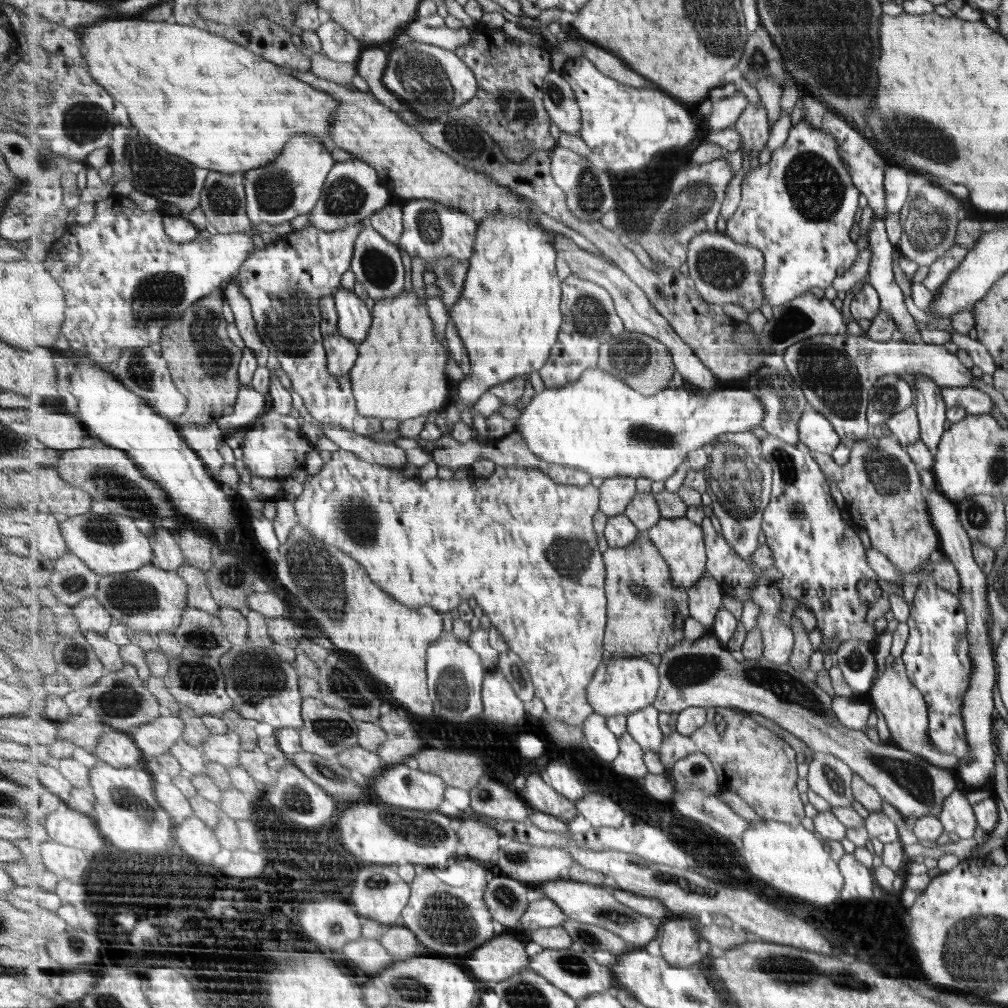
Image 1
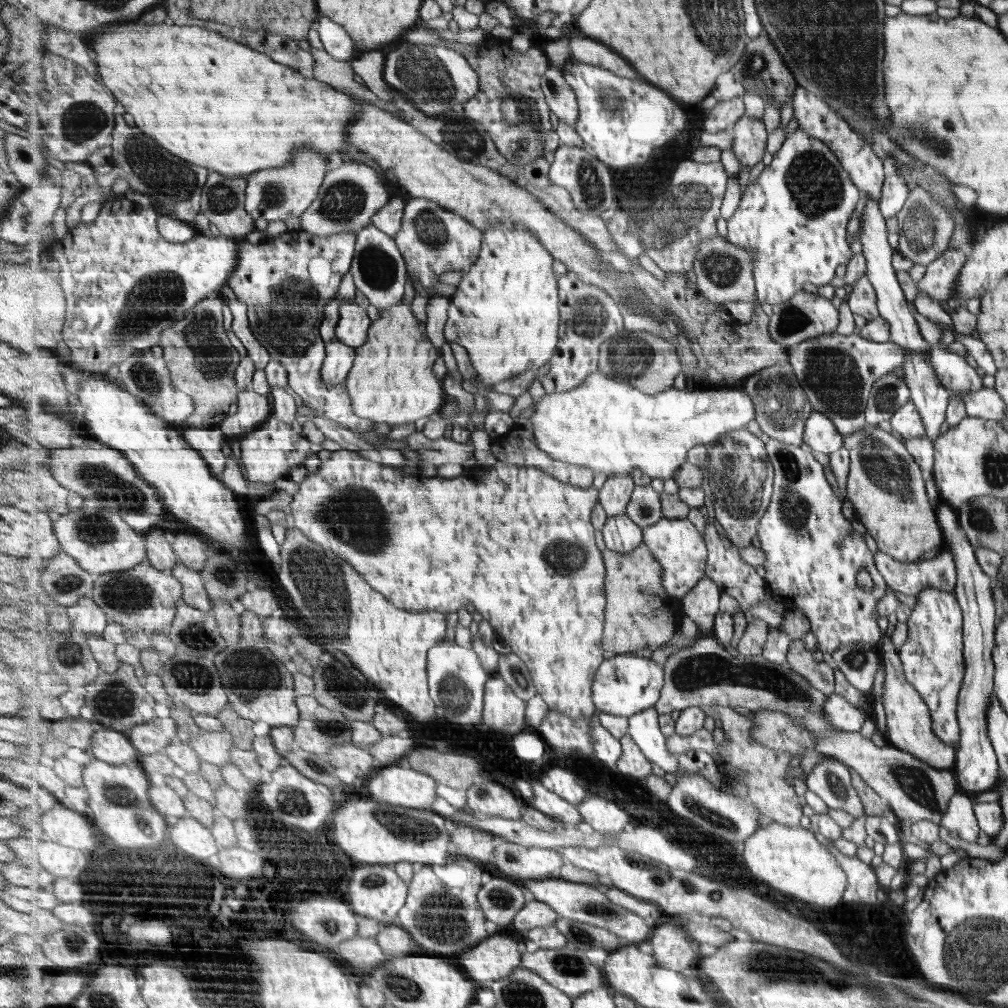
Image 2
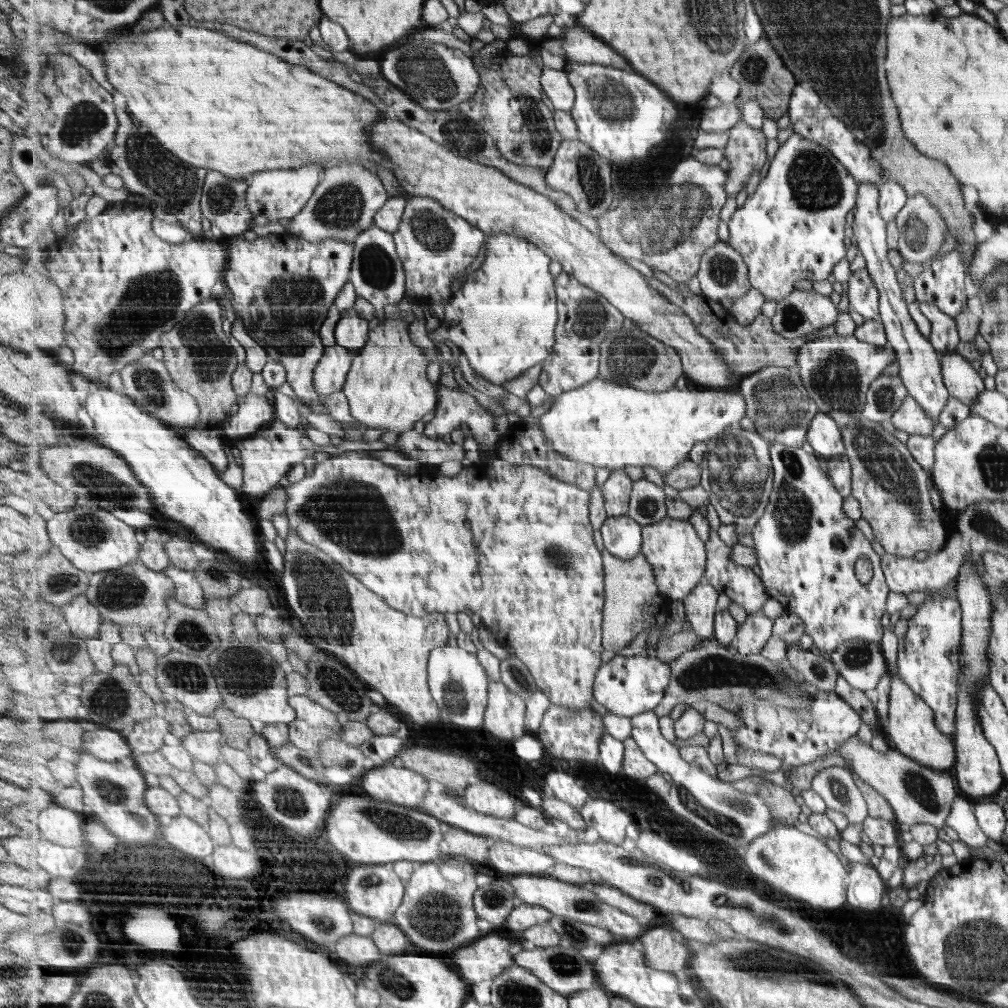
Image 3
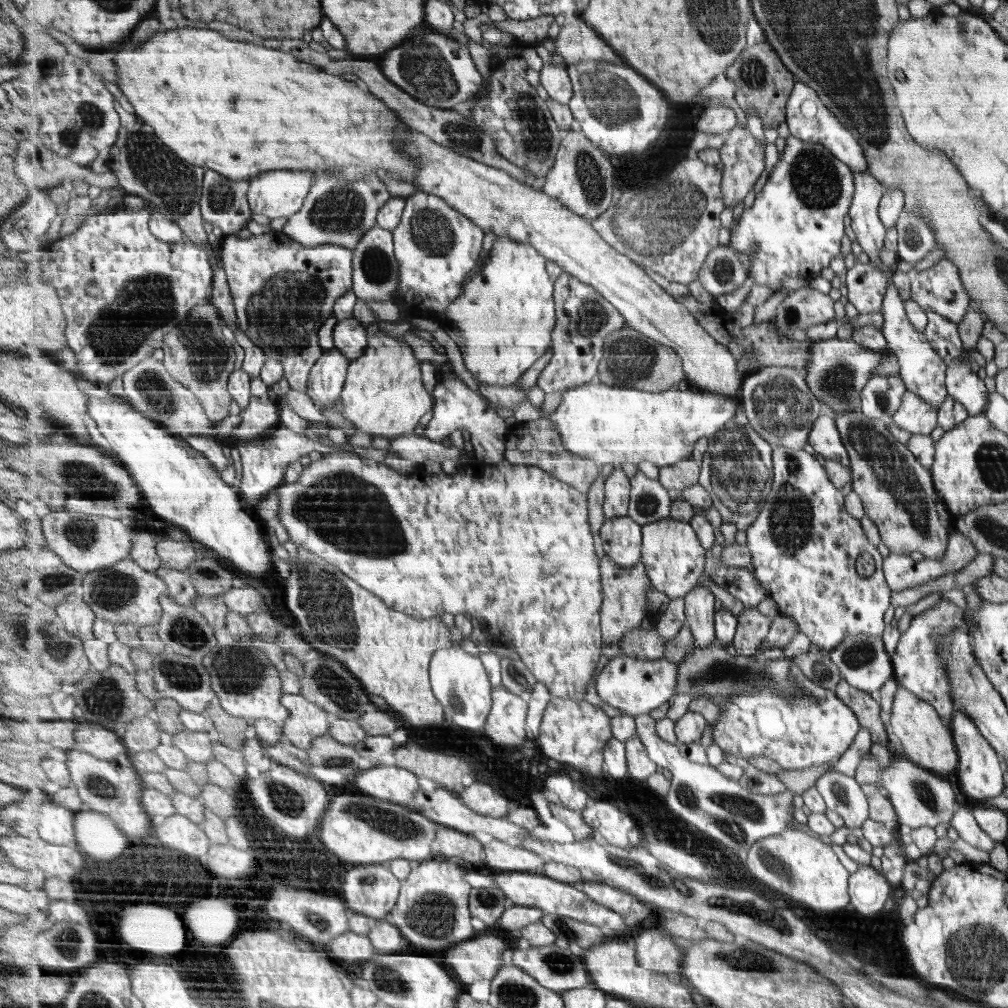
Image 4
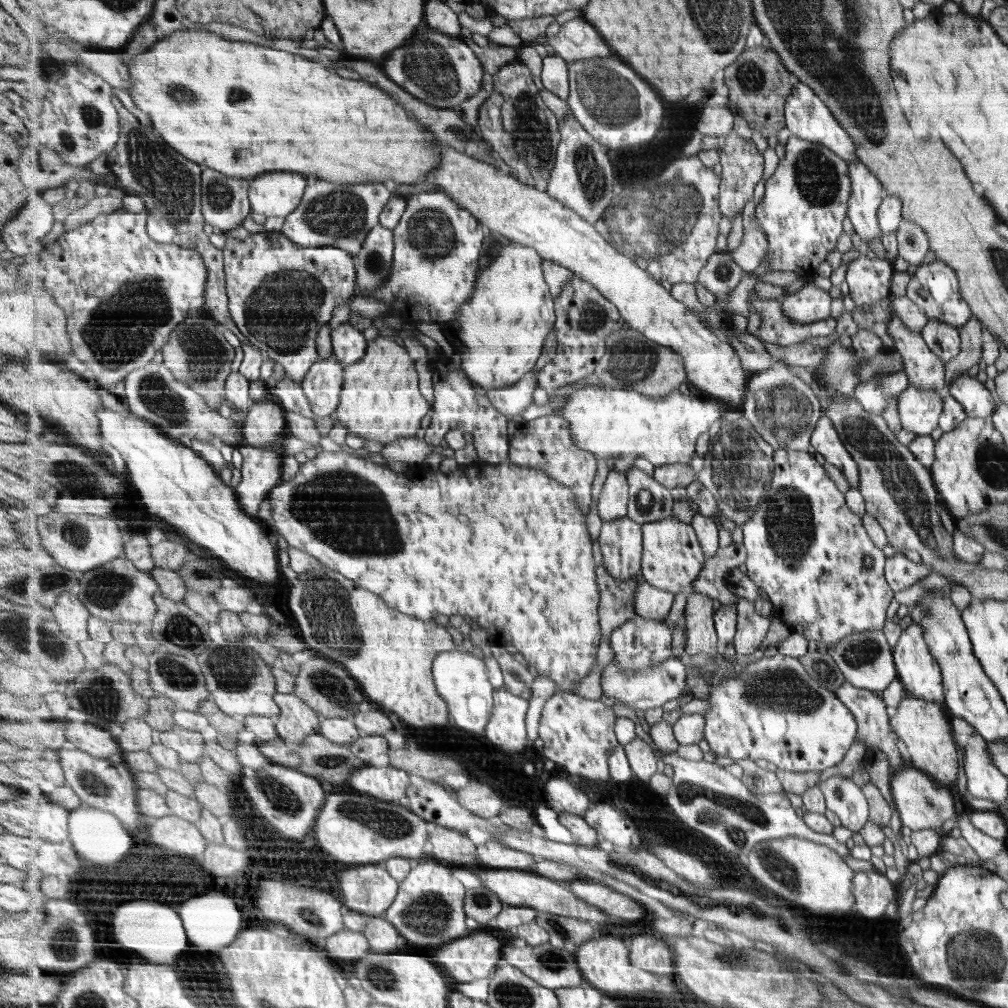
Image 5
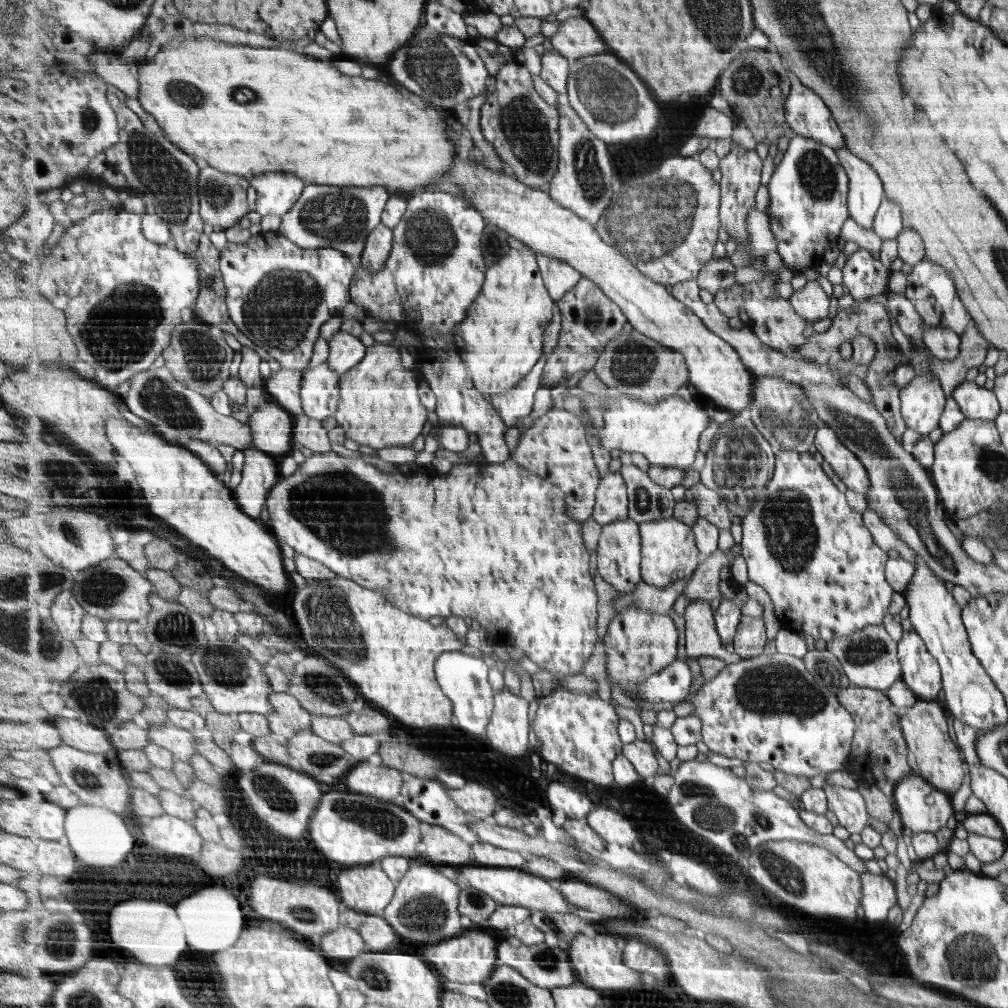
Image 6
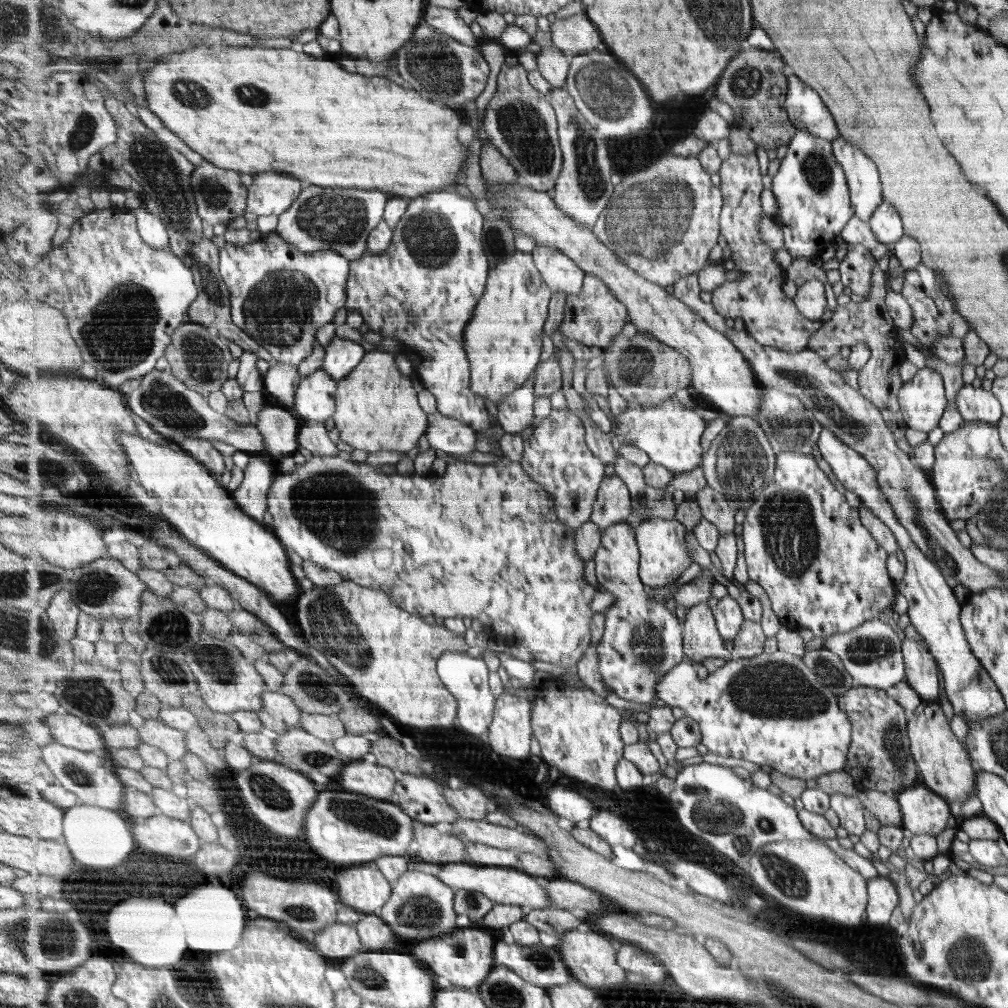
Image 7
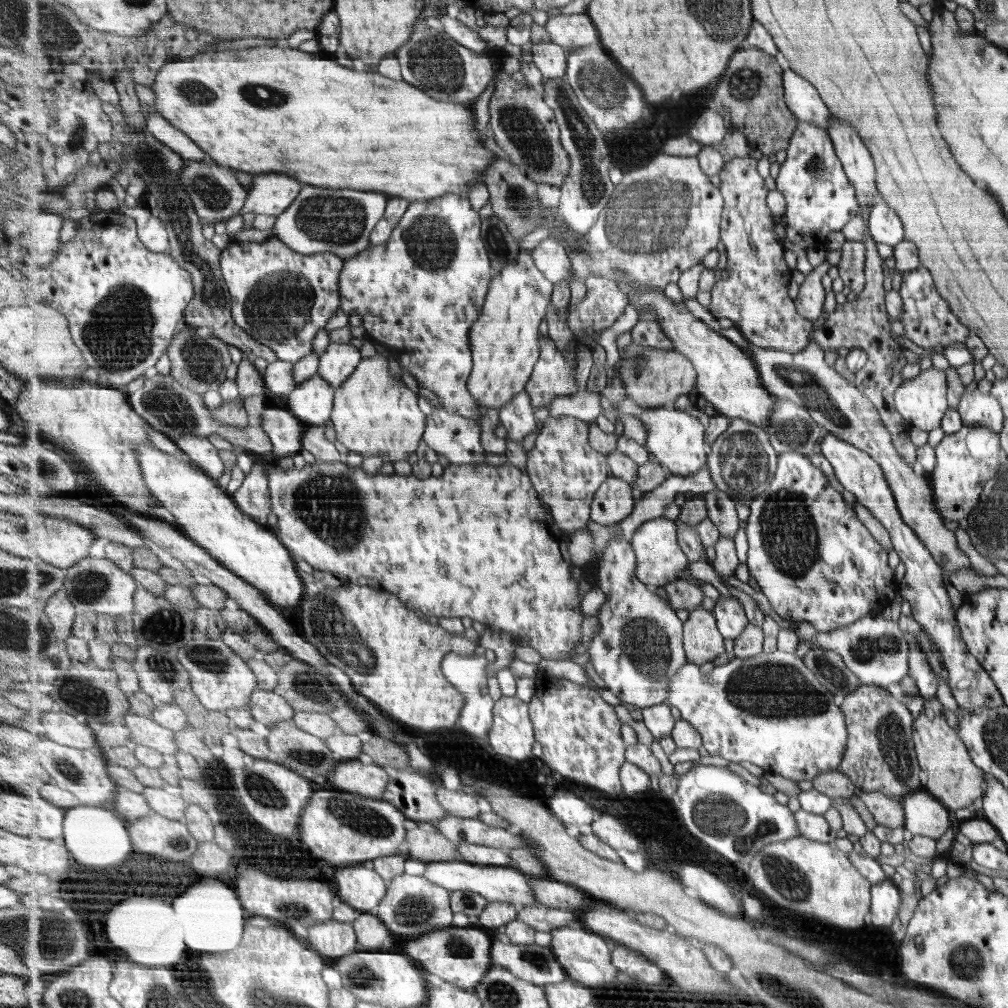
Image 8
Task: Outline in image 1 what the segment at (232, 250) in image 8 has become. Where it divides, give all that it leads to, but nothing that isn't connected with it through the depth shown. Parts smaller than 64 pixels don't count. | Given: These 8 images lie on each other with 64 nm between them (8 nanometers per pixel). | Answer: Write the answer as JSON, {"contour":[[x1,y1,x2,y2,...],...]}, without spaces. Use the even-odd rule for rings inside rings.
{"contour":[[369,221,343,230,329,232,305,226,281,236,275,243,253,249,236,274,241,292,252,303,253,317,261,338,272,355,290,376,293,391,303,398,306,410,322,423,337,425,362,437,381,432,381,418,367,418,357,408,351,372,337,378,329,372,328,354,324,347,320,302,323,296,337,294,343,275,352,268,356,240]]}

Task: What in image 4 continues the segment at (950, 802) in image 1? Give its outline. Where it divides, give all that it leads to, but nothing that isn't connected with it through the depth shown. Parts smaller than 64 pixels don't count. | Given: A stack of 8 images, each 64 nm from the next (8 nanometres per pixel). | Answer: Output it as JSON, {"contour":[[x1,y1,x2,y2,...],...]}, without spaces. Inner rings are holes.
{"contour":[[957,804,957,808,955,808,951,820,949,820,949,825,956,830,961,840,964,840,967,844,973,846,973,848,977,848,977,850,981,850,981,852,987,852,987,854,993,850,995,841,991,840,991,838,977,826,972,815,972,810,968,804]]}

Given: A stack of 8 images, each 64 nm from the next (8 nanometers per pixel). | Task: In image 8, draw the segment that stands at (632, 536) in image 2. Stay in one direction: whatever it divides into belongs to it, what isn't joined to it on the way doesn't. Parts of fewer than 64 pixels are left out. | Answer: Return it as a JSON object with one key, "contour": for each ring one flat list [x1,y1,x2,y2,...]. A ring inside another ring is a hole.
{"contour":[[614,538,605,553,598,558,596,568,597,585,606,600,596,615,601,622,601,631,587,643,594,670,604,680,607,689,627,704,642,710,667,702,673,676,688,664,683,620,677,616,672,604,660,590,645,585,637,578,636,552,624,538]]}

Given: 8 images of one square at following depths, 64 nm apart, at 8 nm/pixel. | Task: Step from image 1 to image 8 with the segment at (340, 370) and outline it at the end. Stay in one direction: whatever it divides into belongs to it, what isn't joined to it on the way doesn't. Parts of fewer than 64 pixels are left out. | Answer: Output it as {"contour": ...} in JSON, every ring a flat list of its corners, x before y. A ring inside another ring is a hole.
{"contour":[[317,373,289,393,287,408,304,424,322,426,332,417,335,400,336,388]]}

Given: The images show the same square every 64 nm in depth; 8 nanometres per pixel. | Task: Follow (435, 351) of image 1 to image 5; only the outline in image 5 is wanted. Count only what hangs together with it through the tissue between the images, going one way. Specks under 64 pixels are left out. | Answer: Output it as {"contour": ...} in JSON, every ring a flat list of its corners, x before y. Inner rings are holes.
{"contour":[[378,335,374,340,369,340,365,356,357,364,345,369,344,388,336,414,338,423,345,426,351,434,386,446,401,438,413,438,419,432,429,409,432,406,427,404,419,390,419,374,415,370,415,361,411,360,404,346,399,346,389,337]]}

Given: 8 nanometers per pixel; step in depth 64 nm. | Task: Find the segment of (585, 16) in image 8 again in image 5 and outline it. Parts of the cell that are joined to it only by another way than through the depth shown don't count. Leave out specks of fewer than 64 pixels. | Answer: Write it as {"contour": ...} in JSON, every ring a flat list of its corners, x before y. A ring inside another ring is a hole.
{"contour":[[582,15,563,23,555,36,547,38,547,44,568,63,611,56,607,42]]}

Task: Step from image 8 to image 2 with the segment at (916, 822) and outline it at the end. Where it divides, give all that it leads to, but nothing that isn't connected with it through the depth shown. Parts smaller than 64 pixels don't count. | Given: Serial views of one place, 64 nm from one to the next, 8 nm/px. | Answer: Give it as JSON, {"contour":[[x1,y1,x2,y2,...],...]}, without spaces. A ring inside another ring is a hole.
{"contour":[[713,635,702,636,690,648,673,654,664,665,665,686,661,690,661,698,654,706,659,714,672,714,675,710,683,711,687,707,701,705,717,705,729,709,741,706,755,712,759,709,783,711,793,717,801,727,807,727,815,739,819,752,845,763,852,771,857,771,861,778,873,788,881,800,890,809,894,821,929,820,939,824,937,836,940,841,950,848,962,848,971,858,981,858,989,861,1004,859,1004,851,994,844,985,846,976,842,967,842,962,838,949,836,943,828,941,820,948,801,955,793,956,784,949,770,931,768,927,763,917,760,888,743,877,747,859,732,839,732,825,718,825,701,827,694,813,686,805,676,797,673,788,664,779,665,766,660,762,655,749,656,740,653,735,656,728,646,717,640]]}

